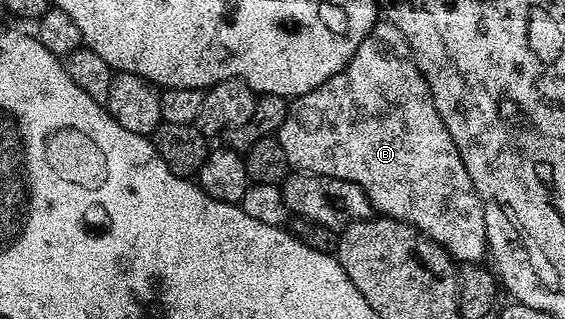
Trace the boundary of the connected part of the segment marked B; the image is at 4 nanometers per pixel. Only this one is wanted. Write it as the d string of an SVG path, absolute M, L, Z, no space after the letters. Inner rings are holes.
M378 21L355 51L355 57L335 77L289 103L289 116L276 133L294 172L351 181L367 193L382 216L397 219L425 238L437 243L458 264L477 265L487 255L487 233L479 197L459 149L435 109L425 75L417 67L413 50L396 22Z

